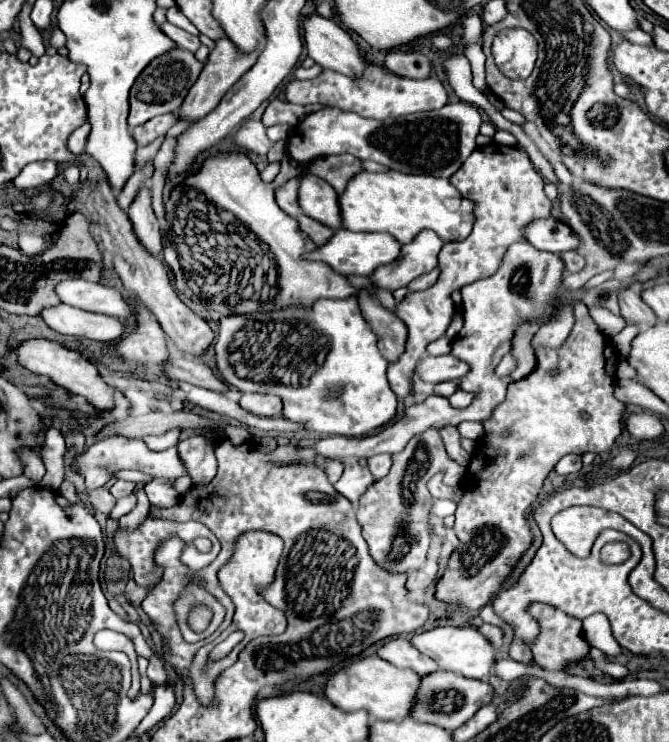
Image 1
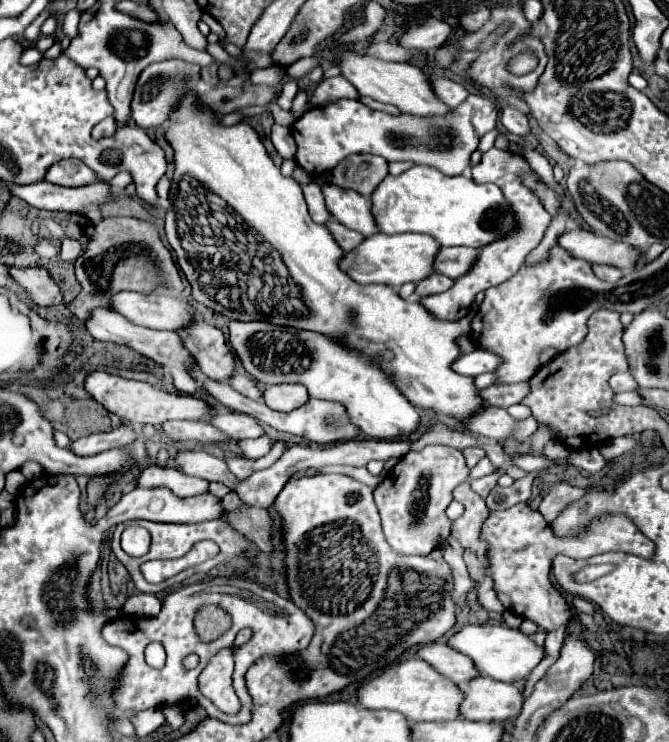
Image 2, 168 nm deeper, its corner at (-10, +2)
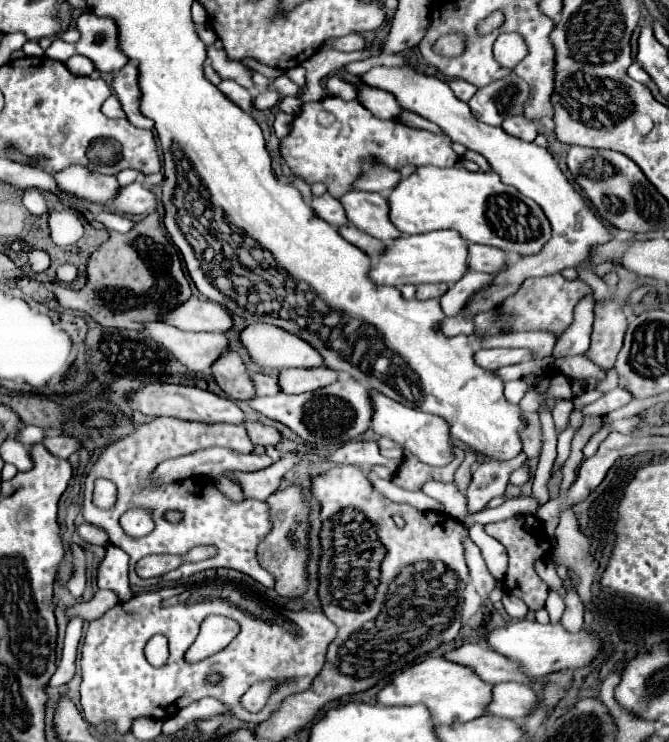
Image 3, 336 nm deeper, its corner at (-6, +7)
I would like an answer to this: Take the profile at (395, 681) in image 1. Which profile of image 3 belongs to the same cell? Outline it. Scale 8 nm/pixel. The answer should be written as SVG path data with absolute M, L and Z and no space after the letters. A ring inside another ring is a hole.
M427 656L421 662L409 664L407 668L395 672L393 682L387 684L377 694L377 700L379 704L385 706L425 704L431 710L435 724L455 724L455 722L469 722L487 714L487 706L491 704L491 690L493 684L483 682L475 674L475 670L445 660L441 656Z

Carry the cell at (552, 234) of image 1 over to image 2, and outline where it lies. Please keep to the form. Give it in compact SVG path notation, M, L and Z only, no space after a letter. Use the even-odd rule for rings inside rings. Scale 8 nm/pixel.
M571 229L561 233L557 239L557 245L561 245L577 259L583 259L589 263L617 265L619 269L633 269L641 255L639 249L611 241L587 229Z

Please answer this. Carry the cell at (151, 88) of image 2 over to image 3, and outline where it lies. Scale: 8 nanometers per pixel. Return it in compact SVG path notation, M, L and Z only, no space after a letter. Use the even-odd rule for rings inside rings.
M127 62L127 66L123 66L113 82L113 92L119 96L123 110L127 114L127 120L135 126L135 128L145 128L145 130L153 130L154 122L141 116L139 112L139 98L141 98L141 90L137 84L137 64L135 62Z

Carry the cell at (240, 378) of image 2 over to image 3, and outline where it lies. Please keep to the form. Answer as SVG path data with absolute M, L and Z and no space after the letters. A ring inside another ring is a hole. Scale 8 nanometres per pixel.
M257 372L257 374L253 374L253 382L255 382L255 388L257 388L257 396L279 394L277 376L267 376L263 372Z

